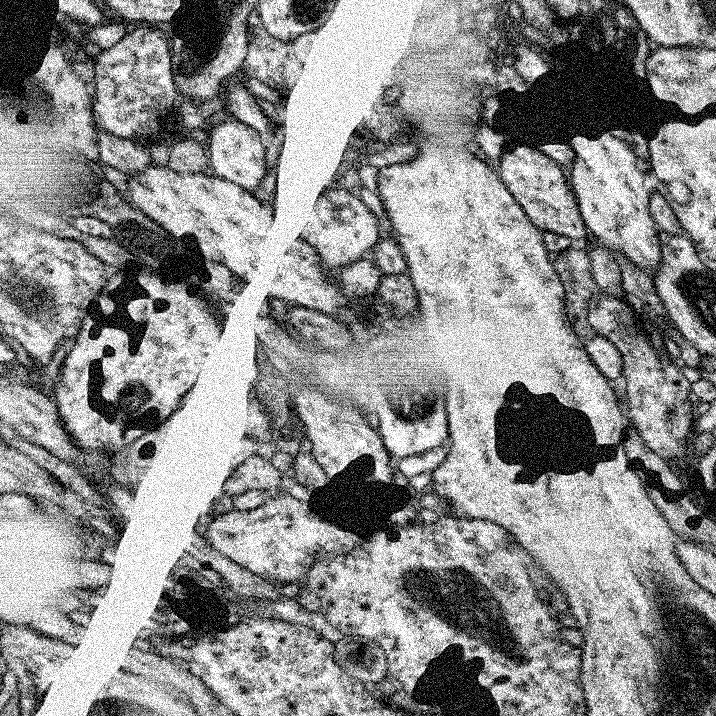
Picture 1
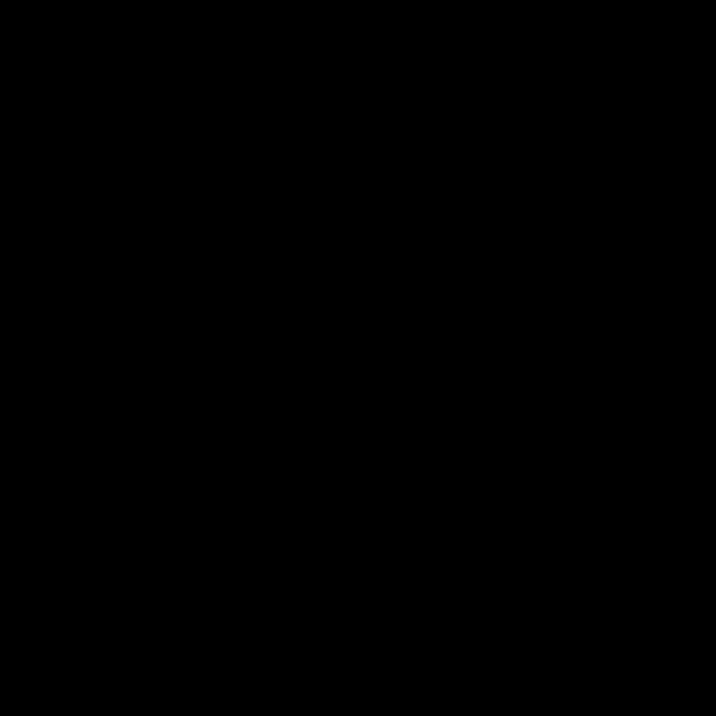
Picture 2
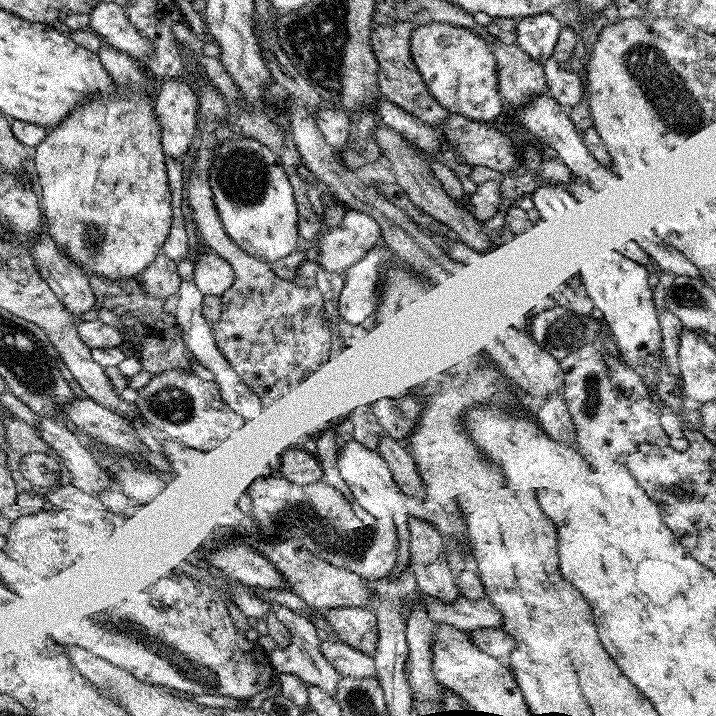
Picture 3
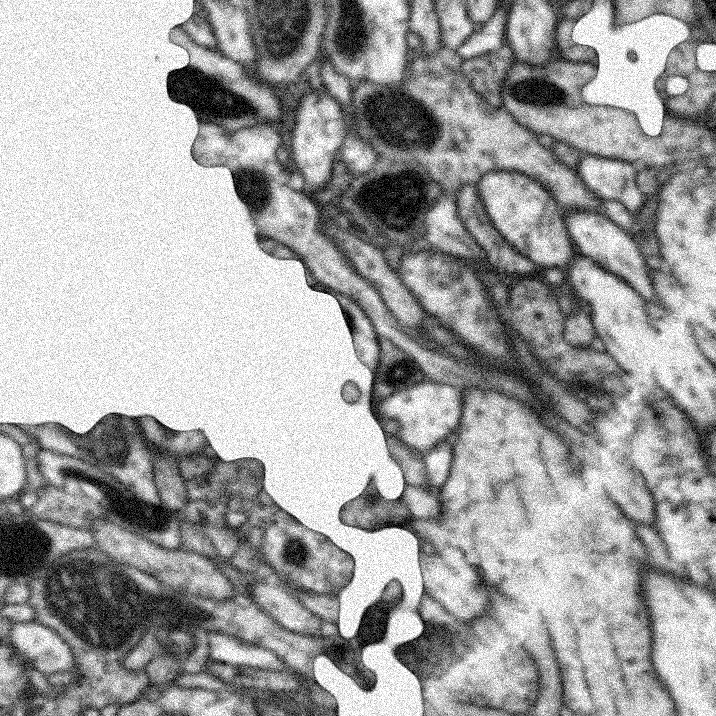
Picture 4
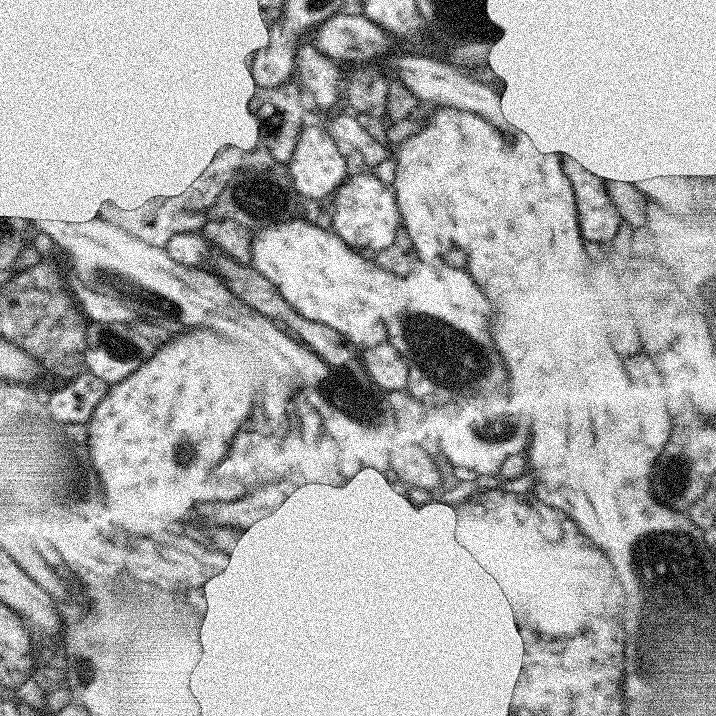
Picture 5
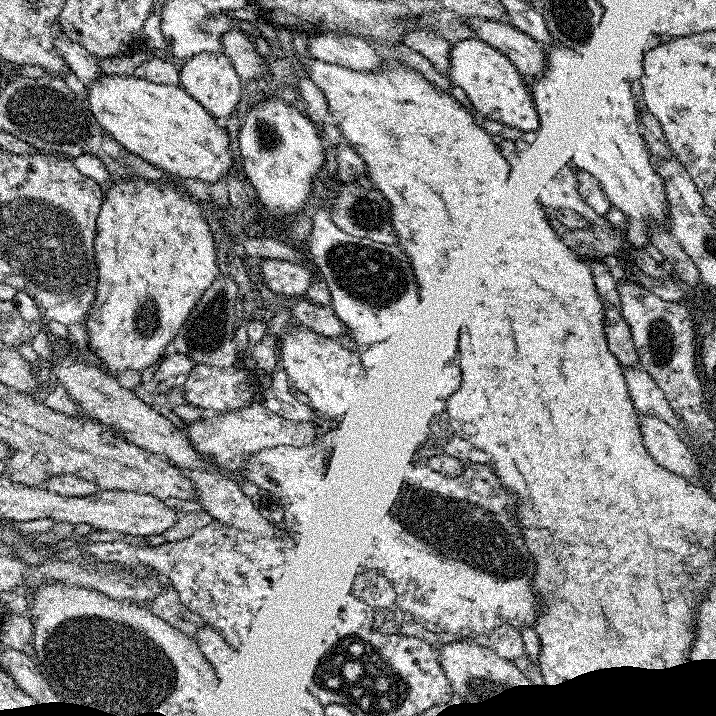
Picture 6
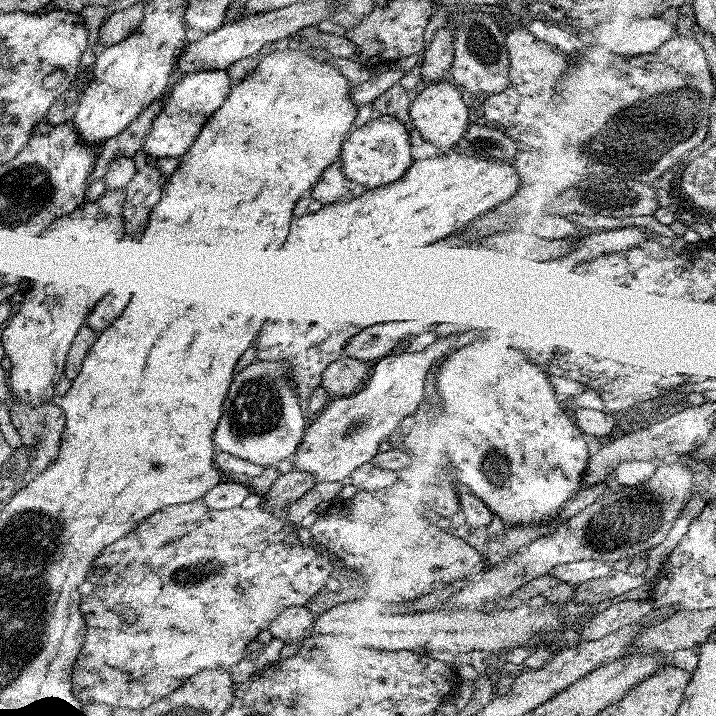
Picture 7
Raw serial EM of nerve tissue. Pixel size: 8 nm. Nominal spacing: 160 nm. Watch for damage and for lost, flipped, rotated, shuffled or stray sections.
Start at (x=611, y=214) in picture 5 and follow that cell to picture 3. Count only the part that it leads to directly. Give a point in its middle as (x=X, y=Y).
(x=461, y=71)

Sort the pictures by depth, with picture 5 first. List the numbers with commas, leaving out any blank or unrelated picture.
5, 7, 1, 6, 4, 3

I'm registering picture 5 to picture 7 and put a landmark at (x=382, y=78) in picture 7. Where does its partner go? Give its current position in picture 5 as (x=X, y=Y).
(x=380, y=146)

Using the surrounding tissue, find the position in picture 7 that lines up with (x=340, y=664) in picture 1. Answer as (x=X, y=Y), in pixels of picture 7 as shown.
(x=318, y=639)

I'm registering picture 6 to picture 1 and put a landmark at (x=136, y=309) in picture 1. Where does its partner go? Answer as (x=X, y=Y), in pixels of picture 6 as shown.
(x=135, y=245)

